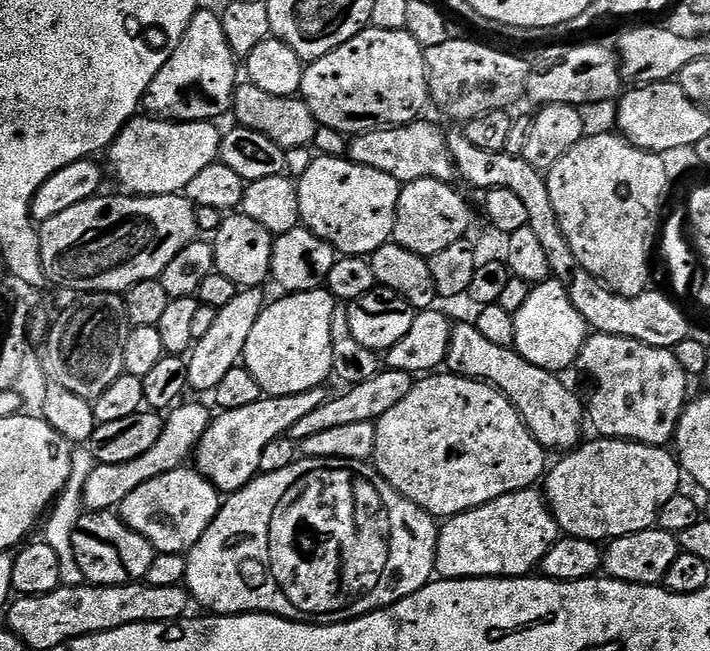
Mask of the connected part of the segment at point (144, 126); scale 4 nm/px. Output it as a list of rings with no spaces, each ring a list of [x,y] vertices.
[[[147,114],[128,121],[107,149],[106,157],[112,163],[125,193],[134,196],[174,196],[183,193],[186,186],[206,166],[217,163],[220,155],[221,129],[203,120],[158,120]]]

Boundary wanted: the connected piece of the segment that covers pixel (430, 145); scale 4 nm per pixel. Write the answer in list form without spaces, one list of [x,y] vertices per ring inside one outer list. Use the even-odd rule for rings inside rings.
[[[427,118],[416,120],[412,124],[403,124],[397,128],[376,128],[372,132],[361,132],[353,135],[348,140],[347,159],[362,166],[370,166],[374,170],[382,170],[382,174],[390,174],[394,179],[400,181],[401,185],[409,184],[415,180],[443,180],[452,182],[457,179],[456,159],[448,149],[448,137],[445,129],[431,124]]]

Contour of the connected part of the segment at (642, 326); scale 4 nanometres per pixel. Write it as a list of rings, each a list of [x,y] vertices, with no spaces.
[[[577,267],[575,271],[572,281],[567,281],[566,284],[568,296],[593,333],[630,338],[646,346],[673,350],[689,339],[688,320],[684,317],[683,310],[670,297],[655,290],[643,292],[640,296],[619,296],[604,281],[591,276],[585,268]]]

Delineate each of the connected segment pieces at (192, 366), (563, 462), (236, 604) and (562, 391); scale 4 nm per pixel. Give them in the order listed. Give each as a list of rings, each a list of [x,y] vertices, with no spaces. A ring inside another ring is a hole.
[[[245,288],[237,291],[226,306],[222,306],[214,318],[214,326],[200,340],[195,341],[190,349],[188,361],[188,387],[194,393],[215,393],[218,382],[222,382],[230,370],[234,370],[243,361],[246,342],[250,339],[250,330],[254,330],[254,322],[266,307],[263,291],[260,288]]]
[[[595,439],[589,444],[581,443],[575,450],[561,455],[564,457],[553,468],[551,465],[543,481],[544,499],[547,500],[548,509],[558,522],[561,533],[573,540],[611,542],[619,536],[629,536],[653,527],[662,508],[681,491],[680,468],[676,465],[675,458],[664,446],[638,444],[631,440]]]
[[[300,458],[295,464],[286,466],[286,470],[257,475],[246,487],[231,493],[221,503],[220,512],[206,534],[202,534],[202,538],[187,553],[188,569],[184,584],[189,597],[204,607],[201,609],[218,616],[243,616],[258,612],[296,621],[296,608],[292,608],[292,604],[276,592],[276,584],[272,584],[272,576],[268,576],[268,516],[272,516],[276,500],[288,492],[288,484],[292,484],[292,480],[300,480],[300,476],[304,476],[304,472],[312,472],[312,468],[316,468],[316,472],[336,472],[336,468],[344,468],[344,472],[364,472],[364,476],[368,476],[368,480],[376,480],[376,484],[386,482],[386,478],[382,478],[371,463],[352,460],[352,468],[348,468],[348,460],[338,458]]]
[[[457,323],[453,327],[446,368],[449,373],[466,376],[469,380],[482,380],[498,389],[516,407],[530,434],[534,434],[534,438],[545,450],[572,450],[581,443],[580,431],[584,424],[586,428],[586,408],[580,405],[579,398],[560,381],[561,377],[526,362],[526,358],[517,354],[515,347],[507,348],[489,342],[477,330],[475,323]]]

